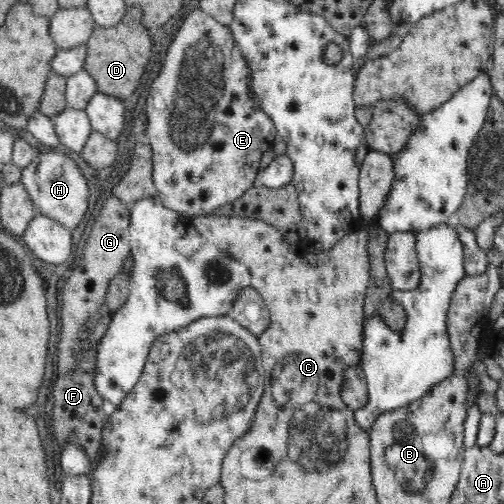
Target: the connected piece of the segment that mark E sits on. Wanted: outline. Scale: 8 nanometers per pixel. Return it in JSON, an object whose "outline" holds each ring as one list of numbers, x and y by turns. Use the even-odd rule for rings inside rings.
{"outline":[[194,10,194,12,188,14,174,39,172,39,172,44,167,49,160,74,152,82,146,101,147,129,145,130,144,139,150,144,150,162,153,170,152,180,156,187,157,195,166,208,182,213,188,218,193,218,195,215,215,214,220,206,240,198,247,190,252,188,260,170,260,158,268,150,268,147,271,147,273,144,277,130,273,120,266,113,258,110,257,104,251,98,251,92,250,71,248,71,246,61,243,60,242,53,235,43,230,26,222,25,212,16,202,12,202,10]]}

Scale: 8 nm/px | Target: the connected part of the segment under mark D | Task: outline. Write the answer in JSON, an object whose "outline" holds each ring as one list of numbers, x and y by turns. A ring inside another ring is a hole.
{"outline":[[127,7,127,12,118,24,110,27,96,26,92,36,86,42,86,60,84,70,90,73,98,88,98,92,124,100,135,92,148,55,151,54,151,30,142,24,142,9,140,7]]}

